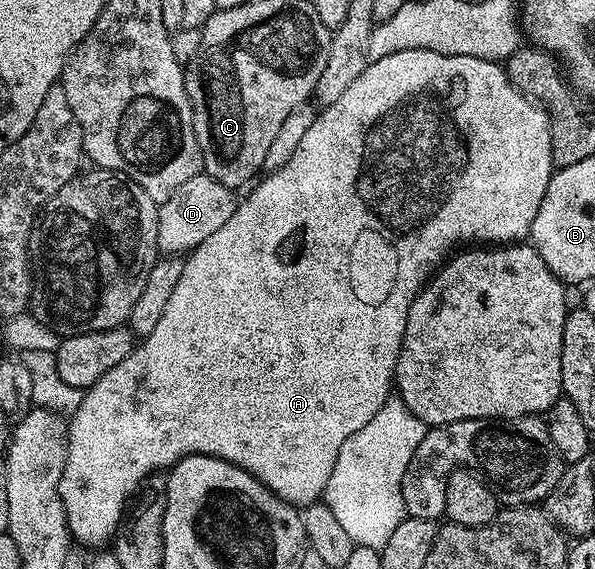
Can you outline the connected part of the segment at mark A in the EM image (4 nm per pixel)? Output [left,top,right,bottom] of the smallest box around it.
[59,49,555,547]

